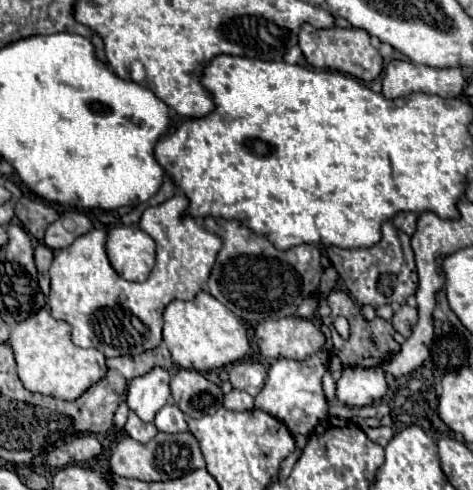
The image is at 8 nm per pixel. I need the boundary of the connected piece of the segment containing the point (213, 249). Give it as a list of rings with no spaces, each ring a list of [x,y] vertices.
[[[175,194],[167,202],[147,208],[141,216],[141,230],[147,232],[157,242],[157,260],[151,276],[145,282],[129,282],[121,278],[109,264],[105,254],[105,230],[89,230],[79,236],[71,246],[55,252],[55,260],[51,264],[51,294],[49,294],[49,310],[57,320],[65,320],[71,326],[73,344],[81,348],[97,348],[105,358],[117,358],[125,354],[141,354],[145,350],[157,348],[161,344],[161,328],[163,328],[163,308],[171,300],[193,300],[207,286],[209,272],[213,268],[215,256],[221,248],[221,238],[199,228],[193,218],[183,218],[183,208],[187,208],[187,200],[183,194]]]

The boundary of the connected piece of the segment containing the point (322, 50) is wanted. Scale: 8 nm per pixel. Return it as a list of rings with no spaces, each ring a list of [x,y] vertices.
[[[303,24],[299,30],[299,48],[305,56],[305,60],[315,66],[315,68],[327,68],[327,70],[337,70],[343,74],[351,74],[359,80],[373,80],[383,72],[383,58],[377,52],[377,48],[371,46],[369,34],[359,28],[323,28],[317,30],[309,24]]]

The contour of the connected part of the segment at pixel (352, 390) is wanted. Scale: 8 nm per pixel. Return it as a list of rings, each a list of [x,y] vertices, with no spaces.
[[[345,368],[337,380],[337,400],[351,408],[369,406],[387,392],[385,372],[375,368]]]

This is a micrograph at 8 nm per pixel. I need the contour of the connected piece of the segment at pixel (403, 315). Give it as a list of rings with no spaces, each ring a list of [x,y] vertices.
[[[403,304],[401,308],[395,310],[395,314],[393,314],[393,318],[391,318],[391,324],[393,324],[393,328],[395,328],[401,336],[407,338],[407,336],[411,336],[413,328],[417,326],[417,318],[419,318],[417,310],[411,308],[411,306],[407,306],[407,304]]]

